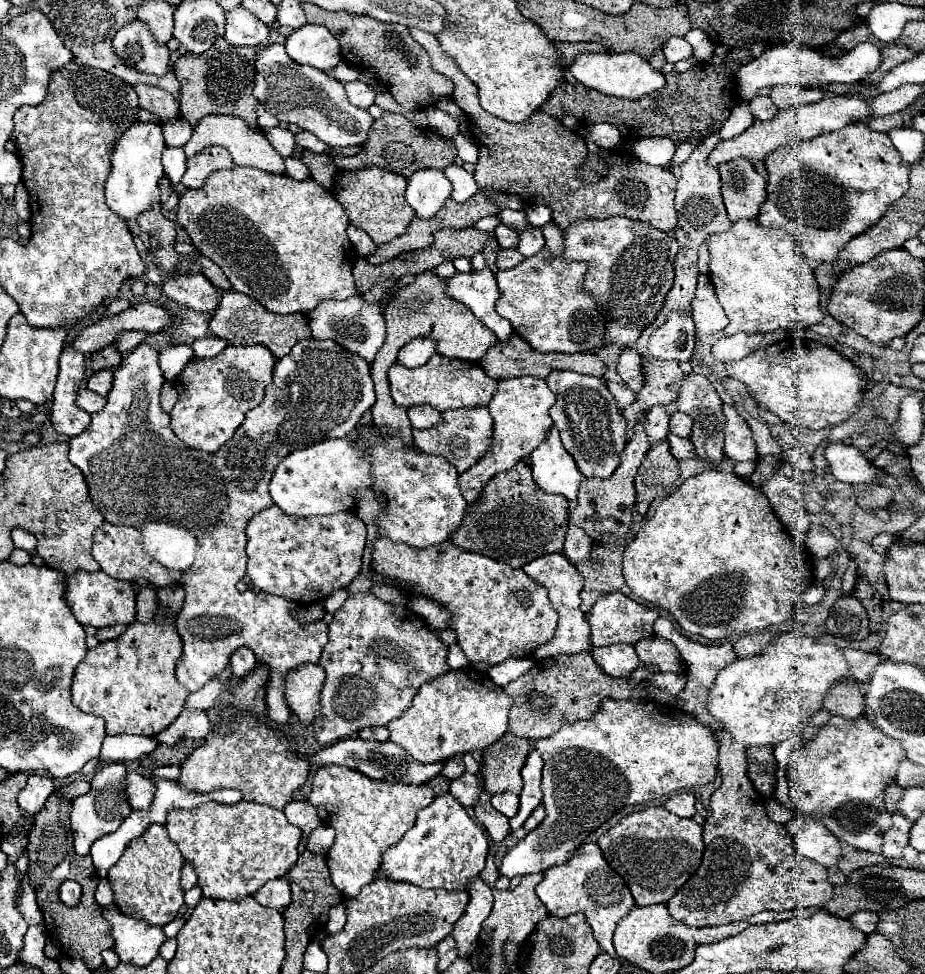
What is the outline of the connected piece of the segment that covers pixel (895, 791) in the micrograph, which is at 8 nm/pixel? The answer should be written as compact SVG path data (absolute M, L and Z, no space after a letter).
M891 784L885 790L885 806L887 811L892 814L892 808L894 805L898 805L899 800L903 796L903 789L897 784Z

